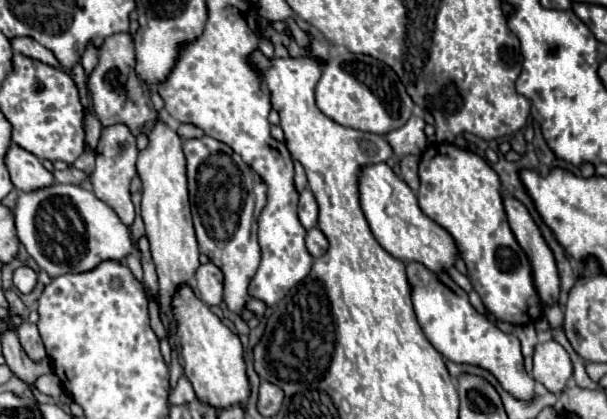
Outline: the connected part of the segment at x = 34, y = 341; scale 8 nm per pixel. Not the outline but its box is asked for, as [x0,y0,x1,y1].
[17,323,47,363]

